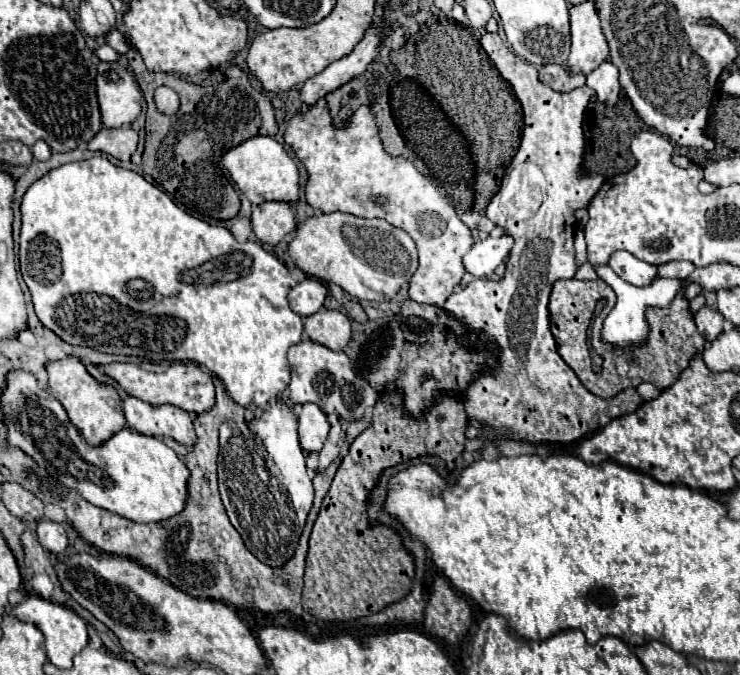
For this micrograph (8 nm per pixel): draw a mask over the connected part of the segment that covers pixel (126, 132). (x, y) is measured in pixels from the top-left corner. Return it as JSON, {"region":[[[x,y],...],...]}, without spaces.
{"region":[[[129,126],[123,128],[101,128],[93,140],[87,144],[89,150],[99,150],[105,154],[115,156],[117,160],[129,160],[131,154],[137,150],[137,132]]]}

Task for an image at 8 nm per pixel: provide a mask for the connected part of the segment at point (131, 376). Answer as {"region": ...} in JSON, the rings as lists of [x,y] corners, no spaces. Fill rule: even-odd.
{"region":[[[143,361],[141,364],[135,362],[115,362],[107,364],[105,372],[115,378],[127,394],[141,398],[143,402],[149,402],[153,406],[159,404],[173,404],[179,406],[185,412],[209,412],[215,404],[215,386],[211,376],[205,376],[192,361],[163,362],[160,364]]]}

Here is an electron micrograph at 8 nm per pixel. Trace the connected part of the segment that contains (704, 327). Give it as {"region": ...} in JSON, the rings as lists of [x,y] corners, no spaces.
{"region":[[[703,306],[701,310],[695,312],[695,324],[697,324],[697,330],[703,334],[705,340],[715,340],[721,332],[723,332],[723,316],[711,308],[711,306]]]}

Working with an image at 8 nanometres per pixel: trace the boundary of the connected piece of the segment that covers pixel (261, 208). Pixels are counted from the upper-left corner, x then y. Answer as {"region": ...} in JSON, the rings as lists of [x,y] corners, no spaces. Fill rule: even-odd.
{"region":[[[263,202],[253,206],[253,234],[261,244],[275,246],[297,228],[295,206],[291,202]]]}

